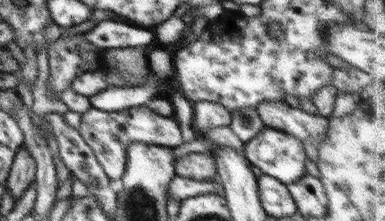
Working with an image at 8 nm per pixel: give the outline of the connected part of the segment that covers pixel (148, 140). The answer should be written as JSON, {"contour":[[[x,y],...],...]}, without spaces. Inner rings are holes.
{"contour":[[[145,105],[130,107],[123,111],[103,111],[90,107],[81,115],[79,133],[88,148],[91,148],[111,180],[119,180],[123,176],[126,162],[126,151],[132,143],[144,143],[168,148],[176,148],[184,143],[180,125],[175,117],[165,117],[155,113]]]}

